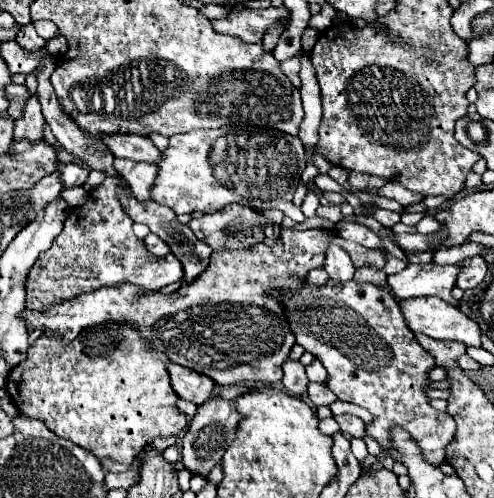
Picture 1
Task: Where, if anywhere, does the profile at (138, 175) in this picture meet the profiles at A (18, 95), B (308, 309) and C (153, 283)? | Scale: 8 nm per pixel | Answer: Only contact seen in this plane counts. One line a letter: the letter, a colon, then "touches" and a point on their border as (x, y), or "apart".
A: apart
B: apart
C: touches (124, 182)

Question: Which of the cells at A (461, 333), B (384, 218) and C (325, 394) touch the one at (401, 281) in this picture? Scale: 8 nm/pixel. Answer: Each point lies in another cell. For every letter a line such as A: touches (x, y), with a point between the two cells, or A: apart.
A: touches (433, 296)
B: apart
C: apart

